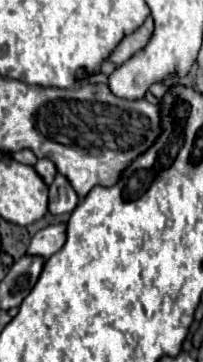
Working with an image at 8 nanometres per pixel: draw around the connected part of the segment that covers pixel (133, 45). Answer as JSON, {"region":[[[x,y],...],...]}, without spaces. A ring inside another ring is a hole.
{"region":[[[148,17],[134,33],[126,35],[126,37],[118,43],[118,47],[110,53],[108,61],[120,65],[120,63],[124,63],[128,57],[132,57],[132,53],[140,51],[140,49],[148,43],[148,37],[152,35],[152,25],[154,25],[154,23],[152,23],[152,17]]]}

